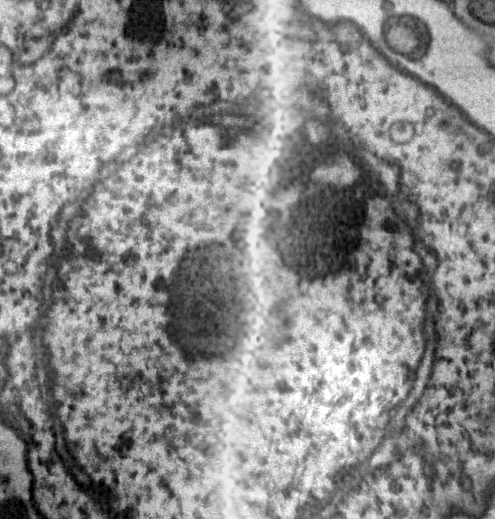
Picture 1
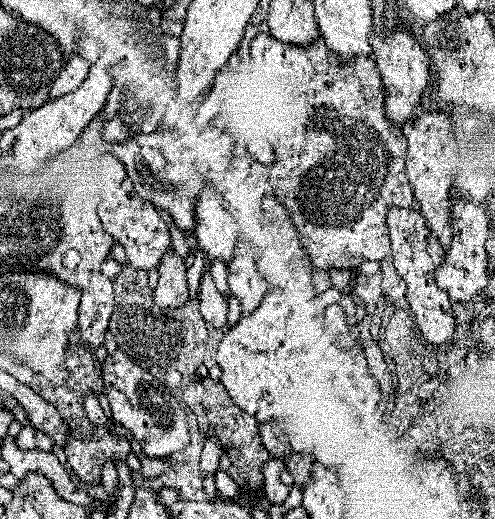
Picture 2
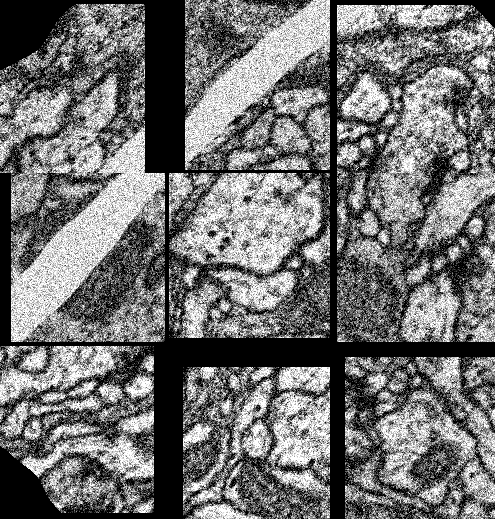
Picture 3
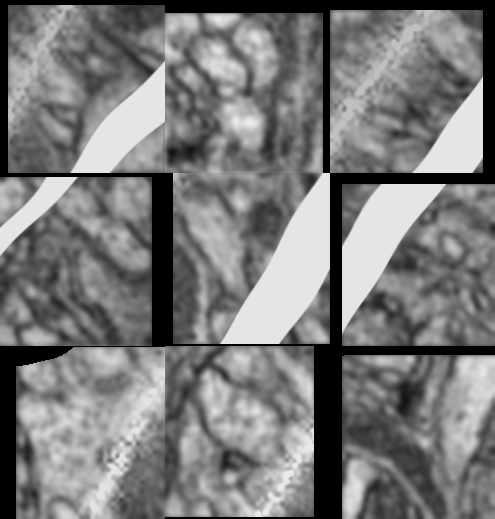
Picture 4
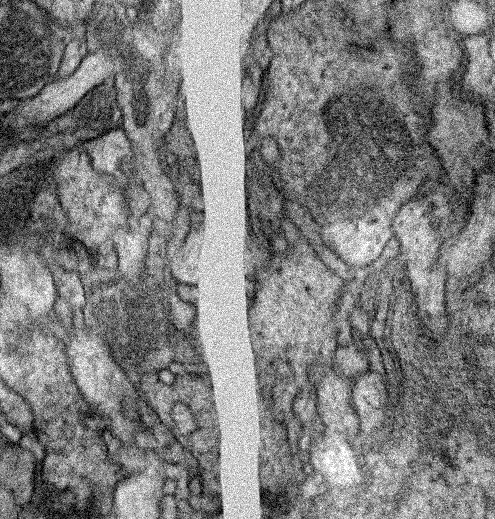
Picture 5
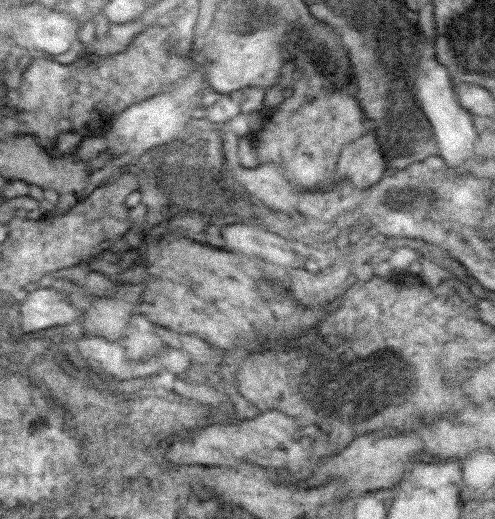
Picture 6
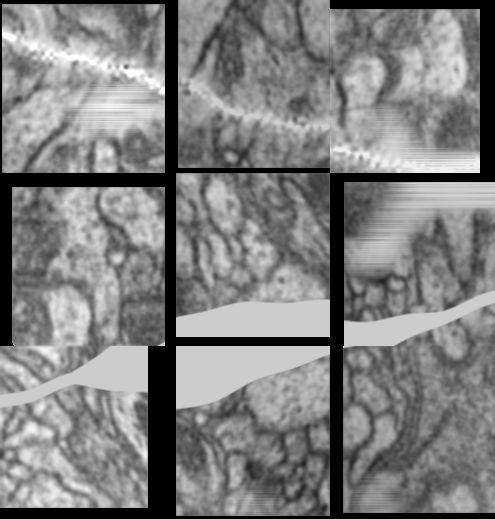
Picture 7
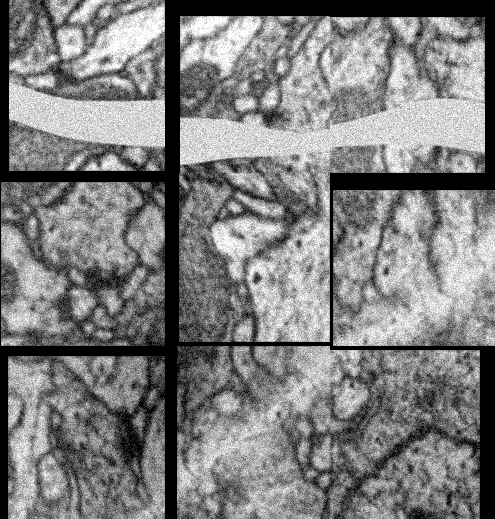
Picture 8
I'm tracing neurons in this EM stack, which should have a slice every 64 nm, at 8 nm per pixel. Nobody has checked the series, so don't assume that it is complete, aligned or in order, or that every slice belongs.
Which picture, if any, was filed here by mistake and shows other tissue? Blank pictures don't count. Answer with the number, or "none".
1

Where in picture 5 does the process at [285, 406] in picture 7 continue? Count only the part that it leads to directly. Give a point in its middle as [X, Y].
[294, 322]

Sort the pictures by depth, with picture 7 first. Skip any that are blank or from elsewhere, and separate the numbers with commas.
7, 2, 4, 5, 6, 3, 8

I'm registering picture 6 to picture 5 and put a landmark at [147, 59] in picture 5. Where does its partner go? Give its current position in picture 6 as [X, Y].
[451, 197]

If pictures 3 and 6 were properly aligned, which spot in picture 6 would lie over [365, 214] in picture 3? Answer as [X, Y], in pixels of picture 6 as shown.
[133, 227]

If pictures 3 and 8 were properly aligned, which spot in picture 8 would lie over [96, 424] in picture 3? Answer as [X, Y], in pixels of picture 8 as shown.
[246, 58]

